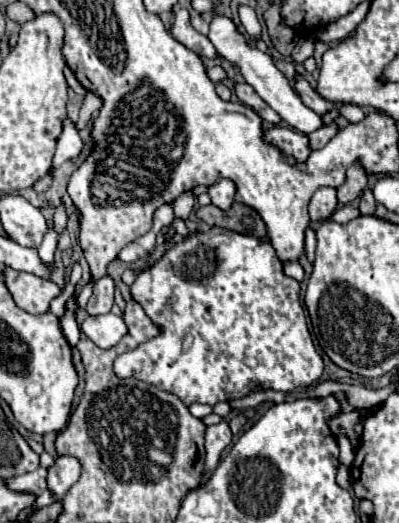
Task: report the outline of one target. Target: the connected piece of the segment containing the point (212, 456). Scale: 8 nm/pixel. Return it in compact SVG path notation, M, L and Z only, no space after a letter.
M220 421L218 425L210 425L206 427L206 435L204 435L204 445L206 445L206 465L204 465L204 481L212 477L214 469L218 467L220 461L220 453L224 451L224 447L232 441L232 433L226 421Z

